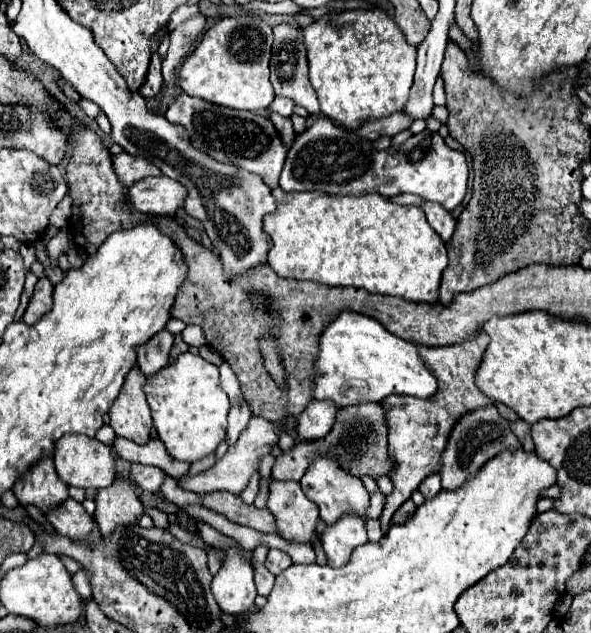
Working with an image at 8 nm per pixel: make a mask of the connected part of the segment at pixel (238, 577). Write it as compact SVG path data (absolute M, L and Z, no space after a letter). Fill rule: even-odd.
M225 551L225 555L227 559L221 565L219 573L213 577L211 589L221 611L239 617L253 607L253 601L257 597L253 567L235 551Z

